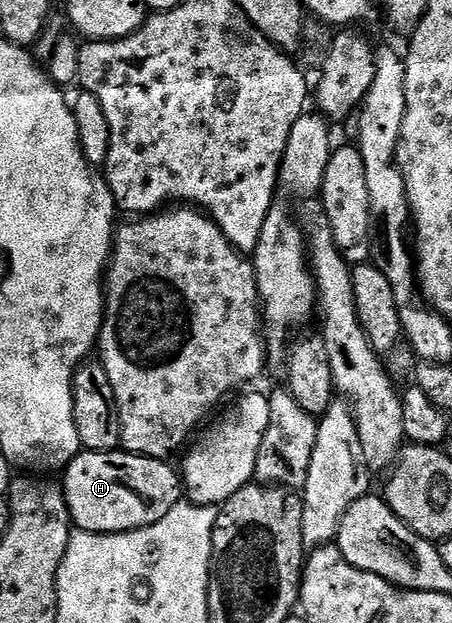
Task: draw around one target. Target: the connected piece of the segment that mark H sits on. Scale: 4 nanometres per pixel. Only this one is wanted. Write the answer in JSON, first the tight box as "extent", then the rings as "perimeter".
{"extent":[62,449,182,536],"perimeter":[[[117,449],[114,451],[84,451],[69,462],[62,475],[64,499],[68,502],[68,513],[72,522],[81,531],[90,531],[93,536],[119,535],[137,531],[140,527],[149,527],[182,499],[182,475],[172,468],[171,462],[163,459],[151,459],[145,455],[133,455],[131,451]]]}

